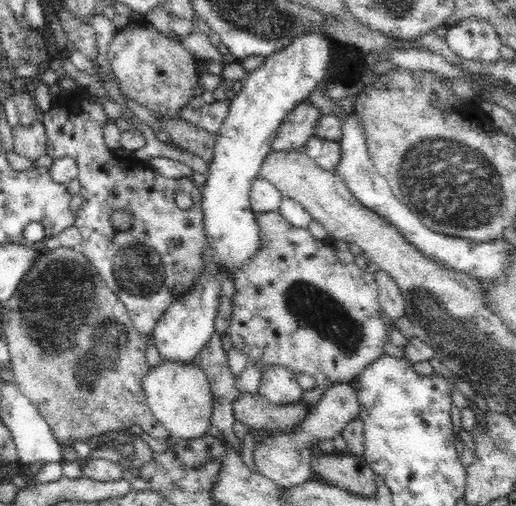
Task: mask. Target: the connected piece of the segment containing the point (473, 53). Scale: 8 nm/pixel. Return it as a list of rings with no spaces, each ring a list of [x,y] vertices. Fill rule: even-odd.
[[[478,18],[458,21],[447,28],[444,39],[454,54],[464,59],[494,63],[500,59],[500,40],[495,27]]]

